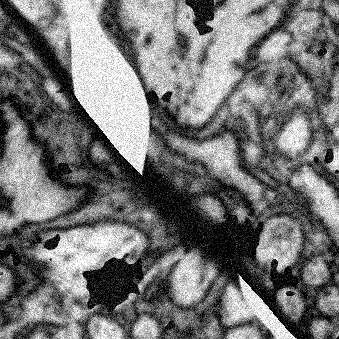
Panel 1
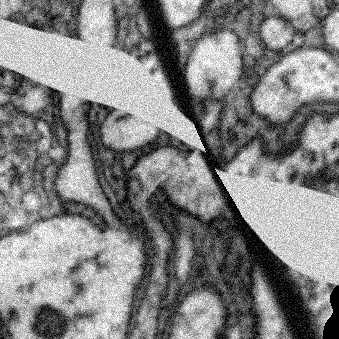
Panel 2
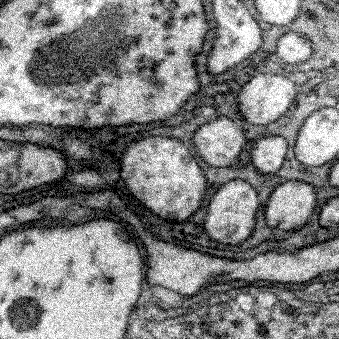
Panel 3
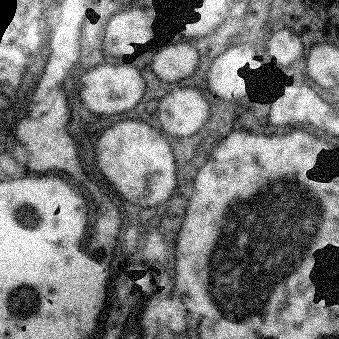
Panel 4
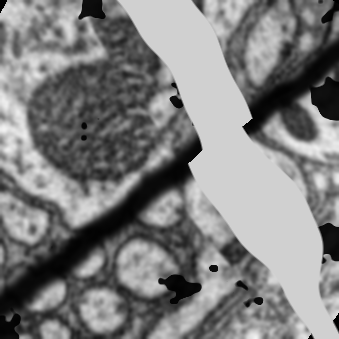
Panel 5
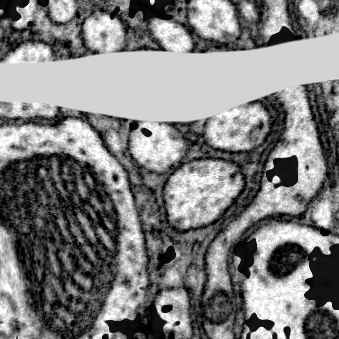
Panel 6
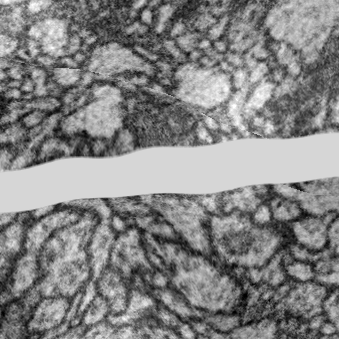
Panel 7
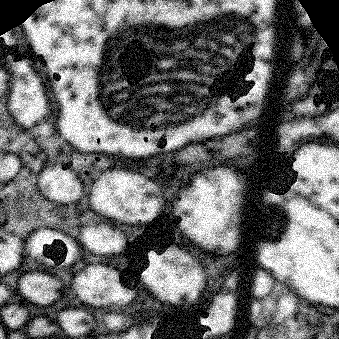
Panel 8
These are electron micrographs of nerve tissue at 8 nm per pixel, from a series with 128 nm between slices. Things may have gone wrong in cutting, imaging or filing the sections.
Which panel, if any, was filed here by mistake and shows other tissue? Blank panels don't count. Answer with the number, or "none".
7

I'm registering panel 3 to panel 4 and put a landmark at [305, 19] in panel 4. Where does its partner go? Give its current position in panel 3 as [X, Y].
[329, 36]

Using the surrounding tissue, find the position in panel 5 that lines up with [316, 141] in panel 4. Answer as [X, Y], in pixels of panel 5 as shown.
[22, 177]

